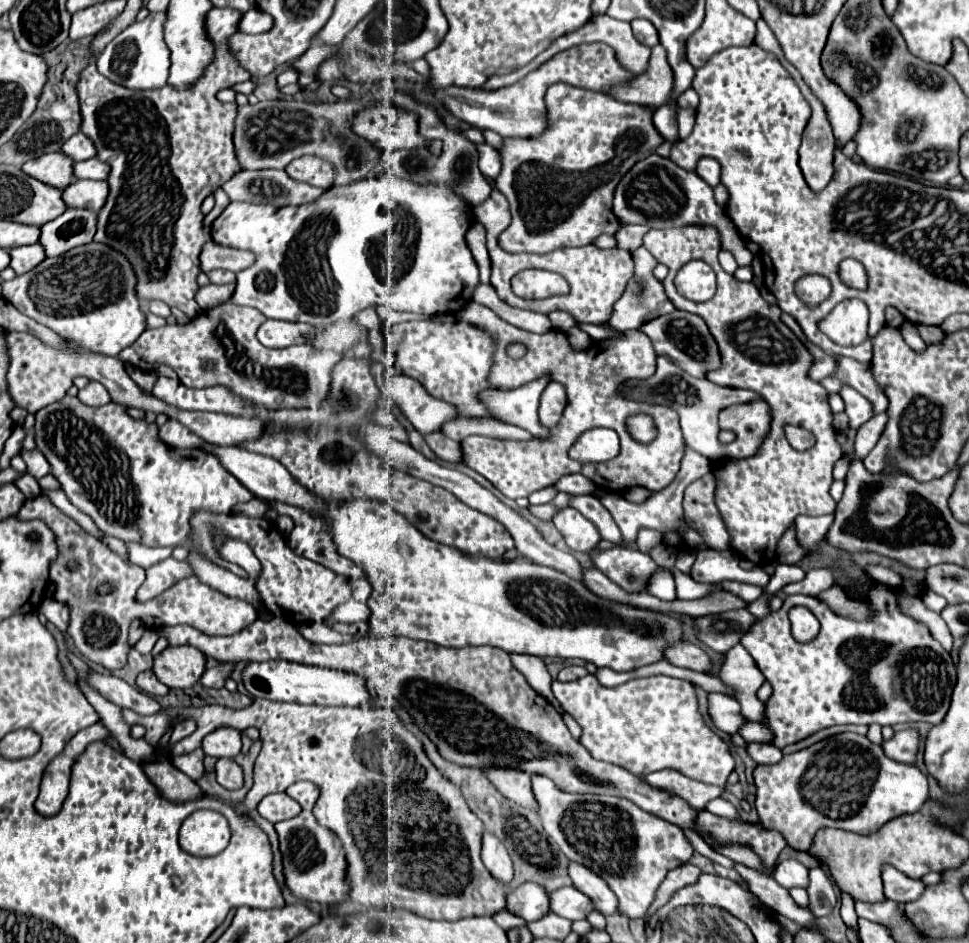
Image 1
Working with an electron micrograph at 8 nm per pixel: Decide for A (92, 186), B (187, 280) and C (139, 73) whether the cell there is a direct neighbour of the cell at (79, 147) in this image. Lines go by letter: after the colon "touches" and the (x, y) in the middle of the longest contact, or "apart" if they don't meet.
A: apart
B: touches (91, 140)
C: apart

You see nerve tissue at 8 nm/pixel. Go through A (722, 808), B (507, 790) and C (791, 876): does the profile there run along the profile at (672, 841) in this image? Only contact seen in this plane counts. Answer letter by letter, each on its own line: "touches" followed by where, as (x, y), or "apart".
A: apart
B: touches (534, 794)
C: apart

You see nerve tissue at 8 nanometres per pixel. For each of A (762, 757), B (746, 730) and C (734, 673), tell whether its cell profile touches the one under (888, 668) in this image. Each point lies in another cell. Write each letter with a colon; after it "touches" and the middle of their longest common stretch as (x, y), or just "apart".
A: touches (775, 745)
B: touches (767, 730)
C: touches (754, 660)

